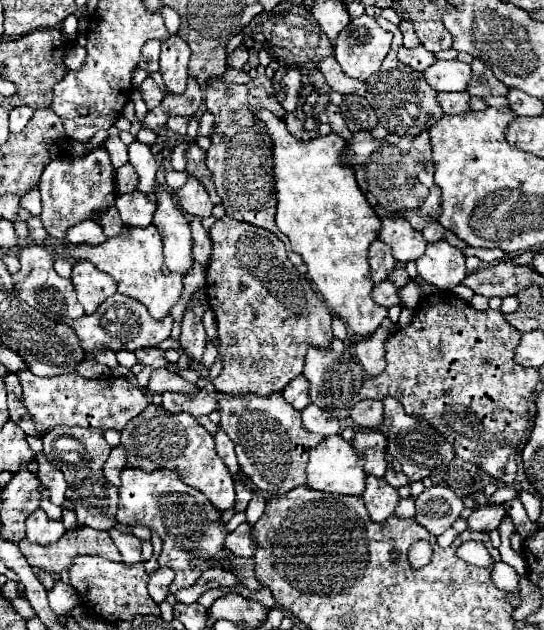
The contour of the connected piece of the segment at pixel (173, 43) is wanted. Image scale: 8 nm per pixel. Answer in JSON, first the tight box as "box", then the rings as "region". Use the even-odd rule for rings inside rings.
{"box":[161,35,191,95],"region":[[[171,35],[161,45],[161,77],[165,83],[165,89],[173,95],[181,95],[187,87],[187,63],[189,63],[191,51],[189,45],[179,37]]]}

